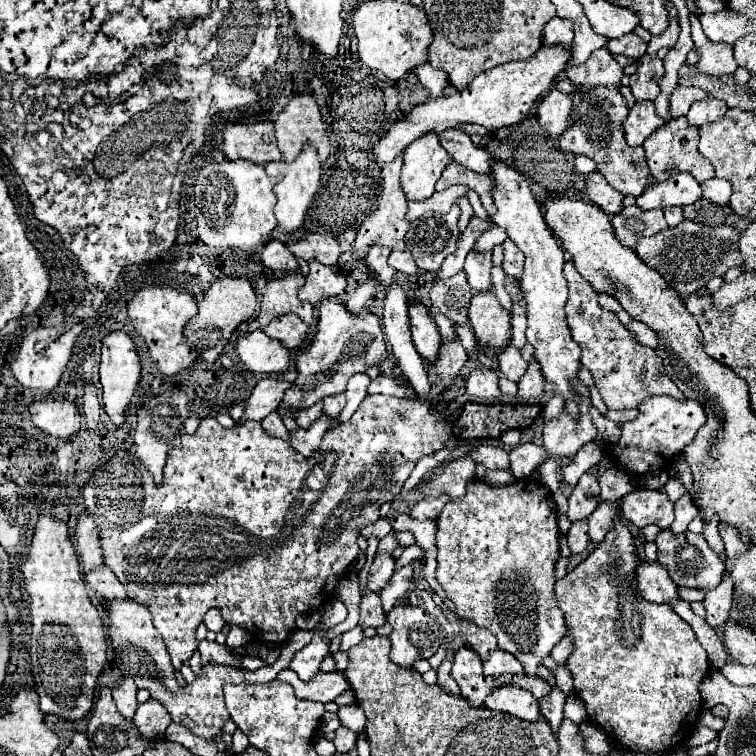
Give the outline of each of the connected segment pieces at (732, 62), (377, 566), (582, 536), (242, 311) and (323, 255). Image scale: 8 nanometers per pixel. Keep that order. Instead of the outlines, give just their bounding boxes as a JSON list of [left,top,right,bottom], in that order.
[[690,5,738,75],[362,553,394,595],[566,519,590,555],[184,277,256,363],[288,233,342,265]]

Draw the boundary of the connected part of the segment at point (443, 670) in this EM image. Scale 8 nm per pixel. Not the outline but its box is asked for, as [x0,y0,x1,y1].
[438,655,454,691]

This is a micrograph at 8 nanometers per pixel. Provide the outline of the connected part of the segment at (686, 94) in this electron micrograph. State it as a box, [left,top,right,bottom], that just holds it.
[670,85,706,117]

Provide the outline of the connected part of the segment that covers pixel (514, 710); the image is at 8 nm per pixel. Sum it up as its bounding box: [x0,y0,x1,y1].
[484,685,540,721]

